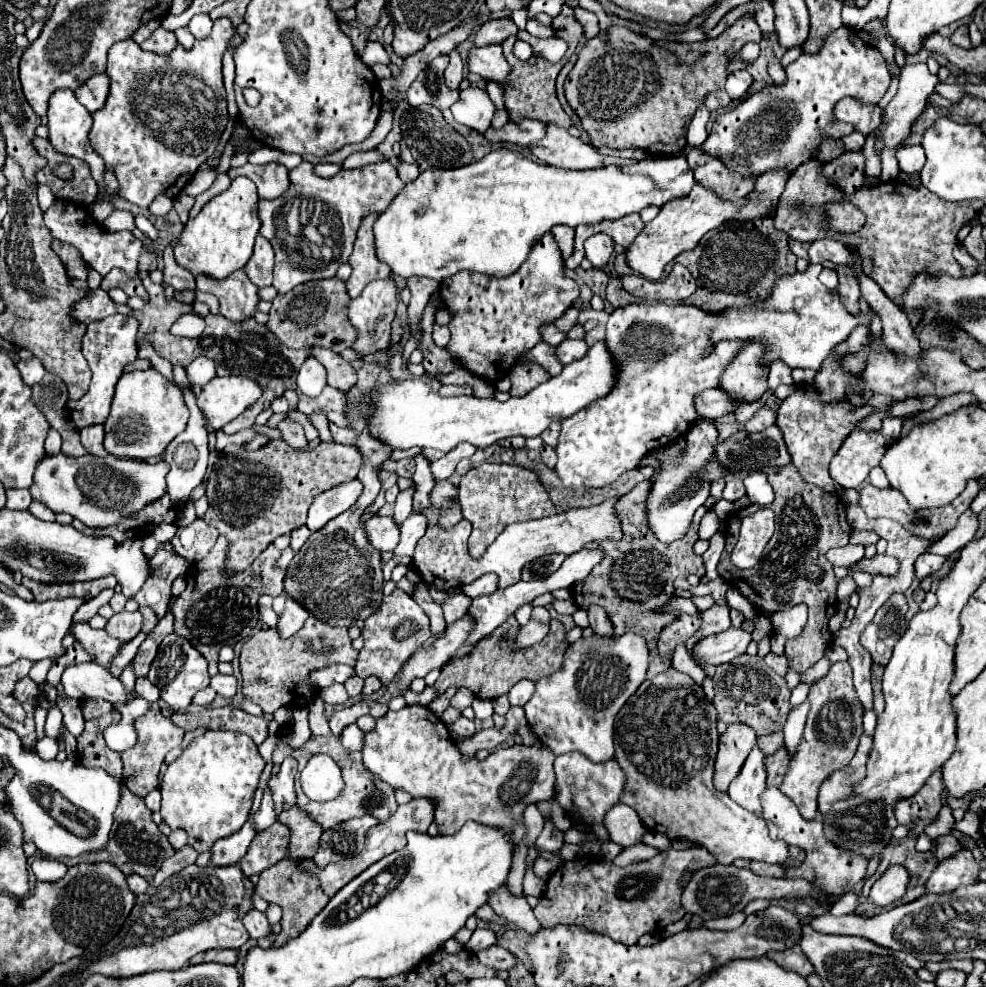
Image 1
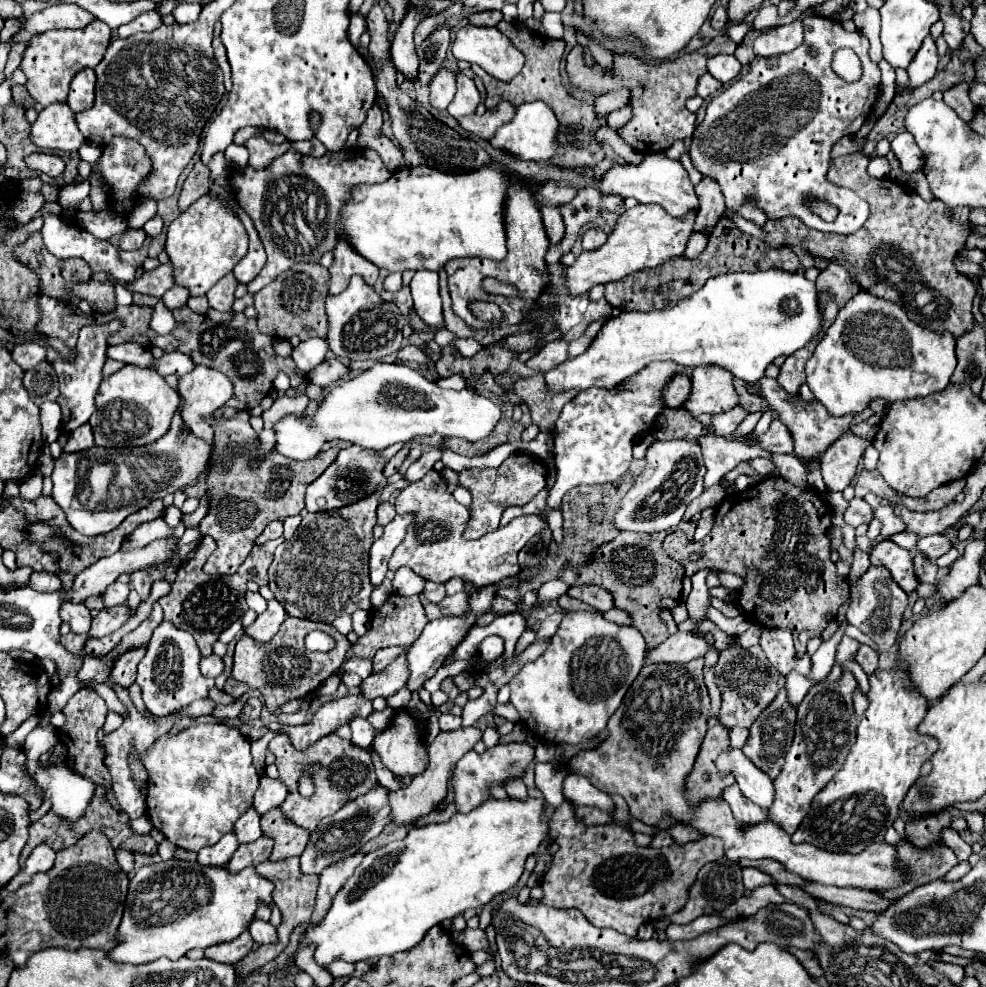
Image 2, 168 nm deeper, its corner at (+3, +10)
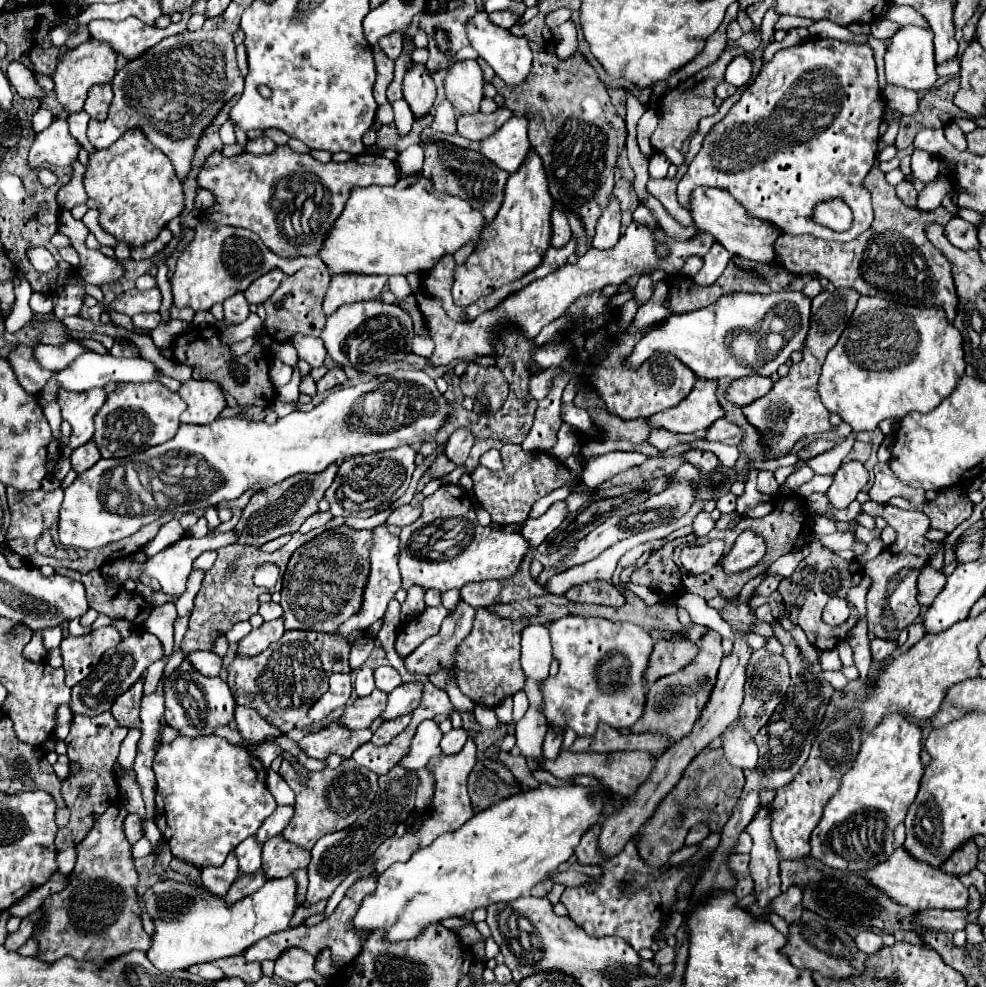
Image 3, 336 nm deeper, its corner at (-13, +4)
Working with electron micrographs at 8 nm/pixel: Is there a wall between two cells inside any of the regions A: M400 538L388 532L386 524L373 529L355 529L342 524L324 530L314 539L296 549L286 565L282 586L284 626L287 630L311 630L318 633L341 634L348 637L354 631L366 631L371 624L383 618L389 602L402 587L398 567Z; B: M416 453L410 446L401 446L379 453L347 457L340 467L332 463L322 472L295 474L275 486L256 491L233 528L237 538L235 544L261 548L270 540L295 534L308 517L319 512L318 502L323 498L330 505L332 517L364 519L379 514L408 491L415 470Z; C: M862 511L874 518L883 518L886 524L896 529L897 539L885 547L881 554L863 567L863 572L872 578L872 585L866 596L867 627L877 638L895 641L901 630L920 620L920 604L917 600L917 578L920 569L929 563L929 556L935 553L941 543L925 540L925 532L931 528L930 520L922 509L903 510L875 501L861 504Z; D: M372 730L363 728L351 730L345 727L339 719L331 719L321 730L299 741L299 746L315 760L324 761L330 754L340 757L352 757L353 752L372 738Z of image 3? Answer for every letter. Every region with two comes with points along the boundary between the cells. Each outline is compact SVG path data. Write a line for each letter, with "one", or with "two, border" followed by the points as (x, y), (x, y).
A: two, border (373, 529), (374, 543), (370, 552), (369, 573), (363, 590), (362, 607), (338, 631)
B: two, border (339, 467), (331, 484), (325, 490), (323, 497)
C: one
D: one

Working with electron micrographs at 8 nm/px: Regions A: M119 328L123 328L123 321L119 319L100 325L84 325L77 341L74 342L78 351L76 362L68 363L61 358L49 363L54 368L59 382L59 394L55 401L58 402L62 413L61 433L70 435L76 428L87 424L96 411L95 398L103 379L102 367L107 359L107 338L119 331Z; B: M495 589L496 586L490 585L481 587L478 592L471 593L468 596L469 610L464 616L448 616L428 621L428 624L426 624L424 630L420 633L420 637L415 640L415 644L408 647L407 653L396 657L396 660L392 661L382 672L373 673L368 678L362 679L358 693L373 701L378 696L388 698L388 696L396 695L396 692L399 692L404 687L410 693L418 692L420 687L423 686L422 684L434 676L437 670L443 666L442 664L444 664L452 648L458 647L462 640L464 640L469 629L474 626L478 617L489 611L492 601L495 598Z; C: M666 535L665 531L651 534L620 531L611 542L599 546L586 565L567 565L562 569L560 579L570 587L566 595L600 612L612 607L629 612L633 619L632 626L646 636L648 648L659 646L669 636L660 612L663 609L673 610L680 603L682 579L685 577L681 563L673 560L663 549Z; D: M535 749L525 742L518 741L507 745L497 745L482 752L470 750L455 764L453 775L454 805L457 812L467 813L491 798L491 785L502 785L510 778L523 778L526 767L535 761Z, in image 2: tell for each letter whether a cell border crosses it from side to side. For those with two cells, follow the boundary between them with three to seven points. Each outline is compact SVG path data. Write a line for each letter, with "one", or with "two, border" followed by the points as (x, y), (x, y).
A: one
B: two, border (407, 653), (407, 680), (405, 686)
C: two, border (570, 587), (572, 585), (589, 583), (600, 585), (611, 593), (614, 606)
D: one

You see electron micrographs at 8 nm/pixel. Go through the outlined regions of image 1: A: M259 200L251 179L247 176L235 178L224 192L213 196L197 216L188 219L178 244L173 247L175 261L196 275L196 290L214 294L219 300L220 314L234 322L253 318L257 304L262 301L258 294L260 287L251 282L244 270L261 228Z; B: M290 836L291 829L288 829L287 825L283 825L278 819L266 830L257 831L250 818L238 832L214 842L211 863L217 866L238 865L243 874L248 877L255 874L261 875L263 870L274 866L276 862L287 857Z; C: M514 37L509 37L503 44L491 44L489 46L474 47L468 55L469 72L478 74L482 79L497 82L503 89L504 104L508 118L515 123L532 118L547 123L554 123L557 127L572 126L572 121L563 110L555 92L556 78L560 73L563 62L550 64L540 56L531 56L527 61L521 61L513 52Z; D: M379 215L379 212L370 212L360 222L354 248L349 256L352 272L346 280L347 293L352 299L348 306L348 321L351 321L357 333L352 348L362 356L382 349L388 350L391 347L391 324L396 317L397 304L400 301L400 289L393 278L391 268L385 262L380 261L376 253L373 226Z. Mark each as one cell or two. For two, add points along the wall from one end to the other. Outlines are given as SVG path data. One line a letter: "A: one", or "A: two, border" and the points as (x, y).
A: two, border (243, 268), (240, 267), (221, 278), (206, 276), (203, 273), (196, 275)
B: two, border (257, 831), (246, 851), (238, 860), (238, 864)
C: two, border (500, 44), (510, 70), (504, 80), (499, 83)
D: two, border (391, 275), (372, 280), (359, 295), (352, 299)

